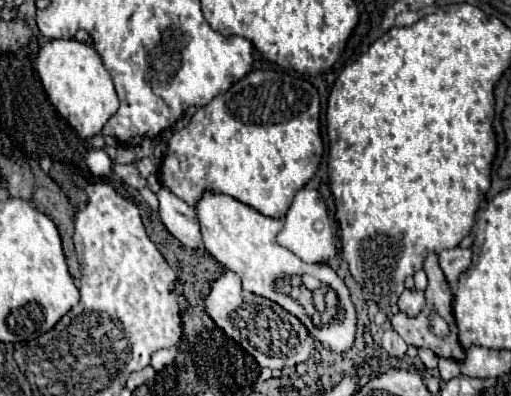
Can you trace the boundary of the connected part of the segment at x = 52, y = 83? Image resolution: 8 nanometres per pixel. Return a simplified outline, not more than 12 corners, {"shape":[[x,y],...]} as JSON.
{"shape":[[75,39],[39,49],[49,101],[81,139],[119,99],[97,51]]}

